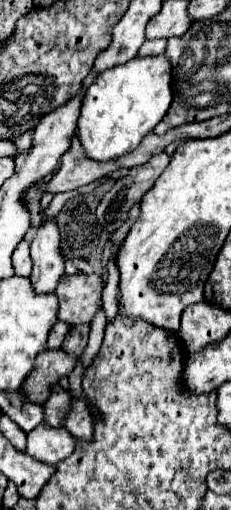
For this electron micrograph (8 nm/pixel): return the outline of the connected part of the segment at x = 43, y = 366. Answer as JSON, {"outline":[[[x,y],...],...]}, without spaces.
{"outline":[[[43,350],[35,358],[35,366],[21,386],[21,396],[27,402],[43,404],[49,396],[49,386],[55,384],[61,376],[67,376],[75,366],[75,358],[63,350]]]}

